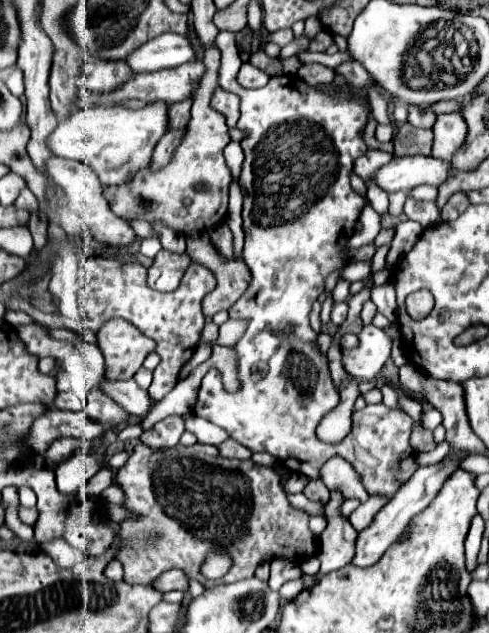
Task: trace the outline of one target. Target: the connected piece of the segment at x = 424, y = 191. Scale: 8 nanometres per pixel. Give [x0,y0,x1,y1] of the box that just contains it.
[409,185,437,201]

